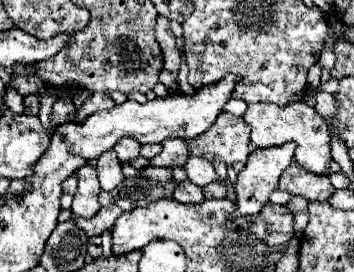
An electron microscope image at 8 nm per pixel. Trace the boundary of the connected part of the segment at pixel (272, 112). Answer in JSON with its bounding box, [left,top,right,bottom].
[244,101,332,175]

